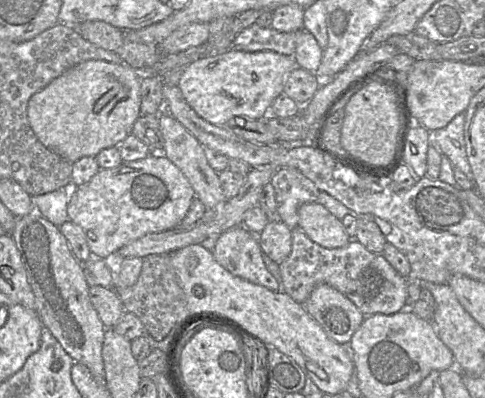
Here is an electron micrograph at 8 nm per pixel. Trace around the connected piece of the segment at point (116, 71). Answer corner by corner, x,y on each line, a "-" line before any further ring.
81,62
29,99
30,126
46,148
71,164
83,157
95,157
101,150
118,147
131,134
140,116
140,84
137,72
125,63

